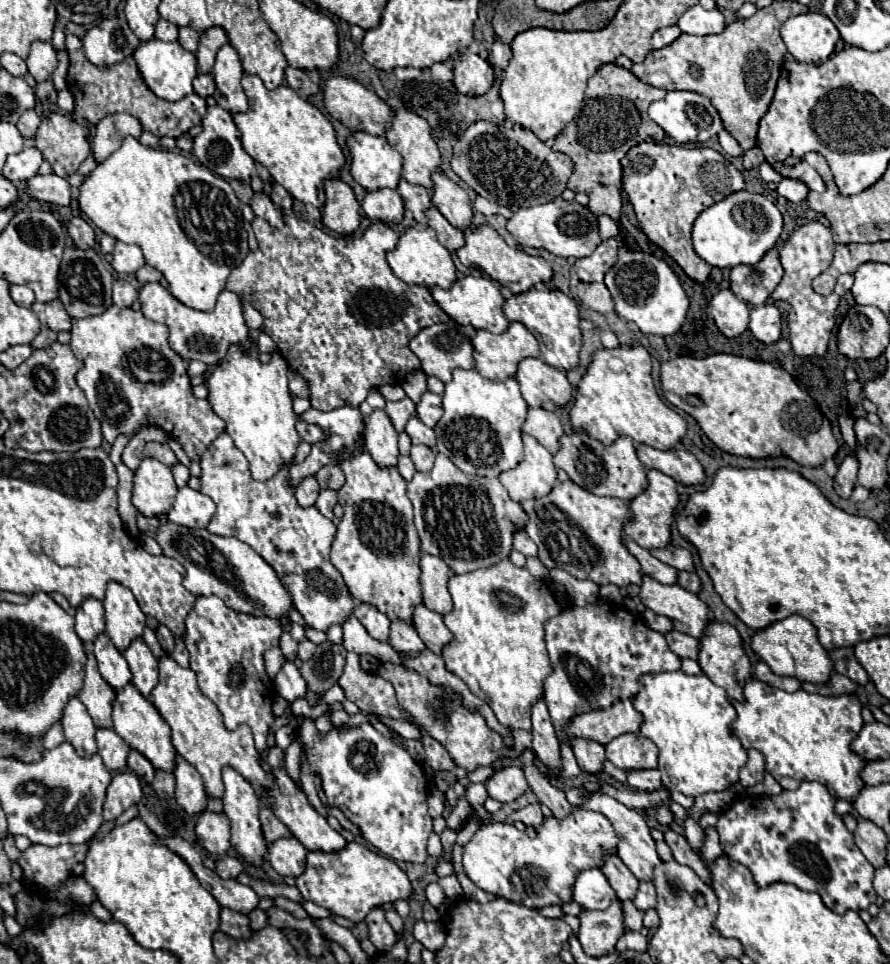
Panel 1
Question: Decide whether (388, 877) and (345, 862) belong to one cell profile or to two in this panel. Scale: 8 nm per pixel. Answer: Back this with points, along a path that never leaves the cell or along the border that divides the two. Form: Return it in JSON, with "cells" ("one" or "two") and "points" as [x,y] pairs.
{"cells":"one","points":[[365,874]]}

